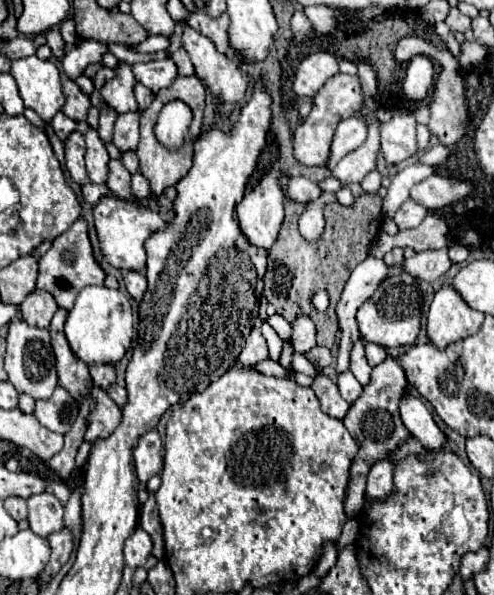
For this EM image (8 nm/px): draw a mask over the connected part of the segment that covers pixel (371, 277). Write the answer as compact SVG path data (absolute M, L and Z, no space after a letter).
M372 255L366 257L362 263L358 263L358 265L354 267L354 271L352 271L352 275L350 275L344 291L342 291L342 297L340 297L338 305L336 305L336 315L338 315L338 323L340 323L340 331L342 331L340 349L338 349L338 357L336 357L336 371L338 371L338 375L340 375L340 373L346 373L346 371L350 369L350 349L352 349L354 341L360 339L358 325L356 325L356 311L358 311L358 307L360 307L366 299L370 299L370 295L382 285L382 281L384 281L386 277L390 277L390 275L402 275L404 271L406 271L406 269L404 269L402 263L386 265L382 259L372 257Z

